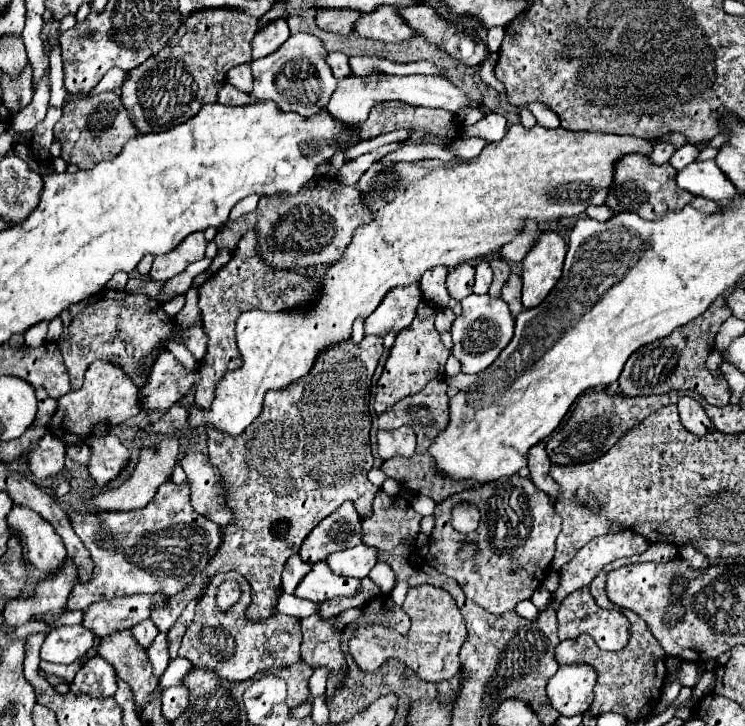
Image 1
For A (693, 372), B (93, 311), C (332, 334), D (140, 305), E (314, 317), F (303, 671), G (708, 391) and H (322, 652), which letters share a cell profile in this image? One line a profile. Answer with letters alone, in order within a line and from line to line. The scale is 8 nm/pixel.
A G
B D
C E
F
H

